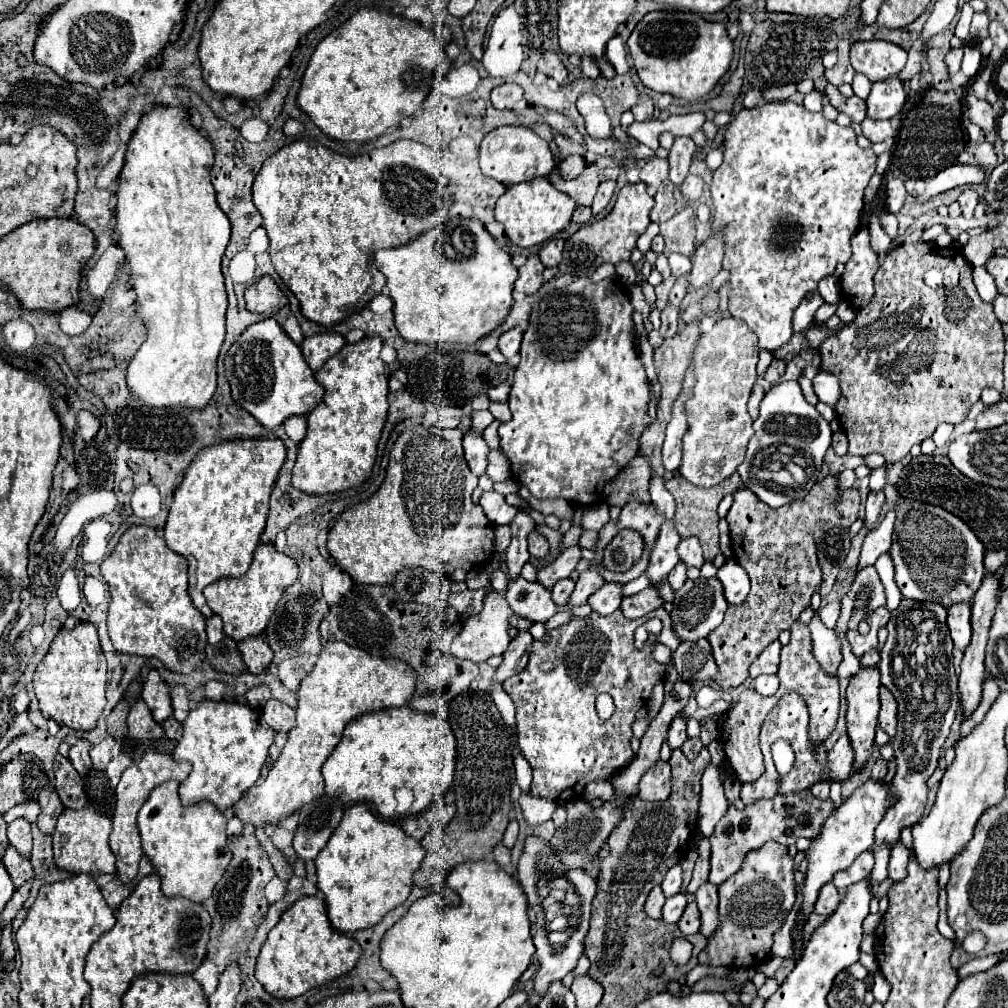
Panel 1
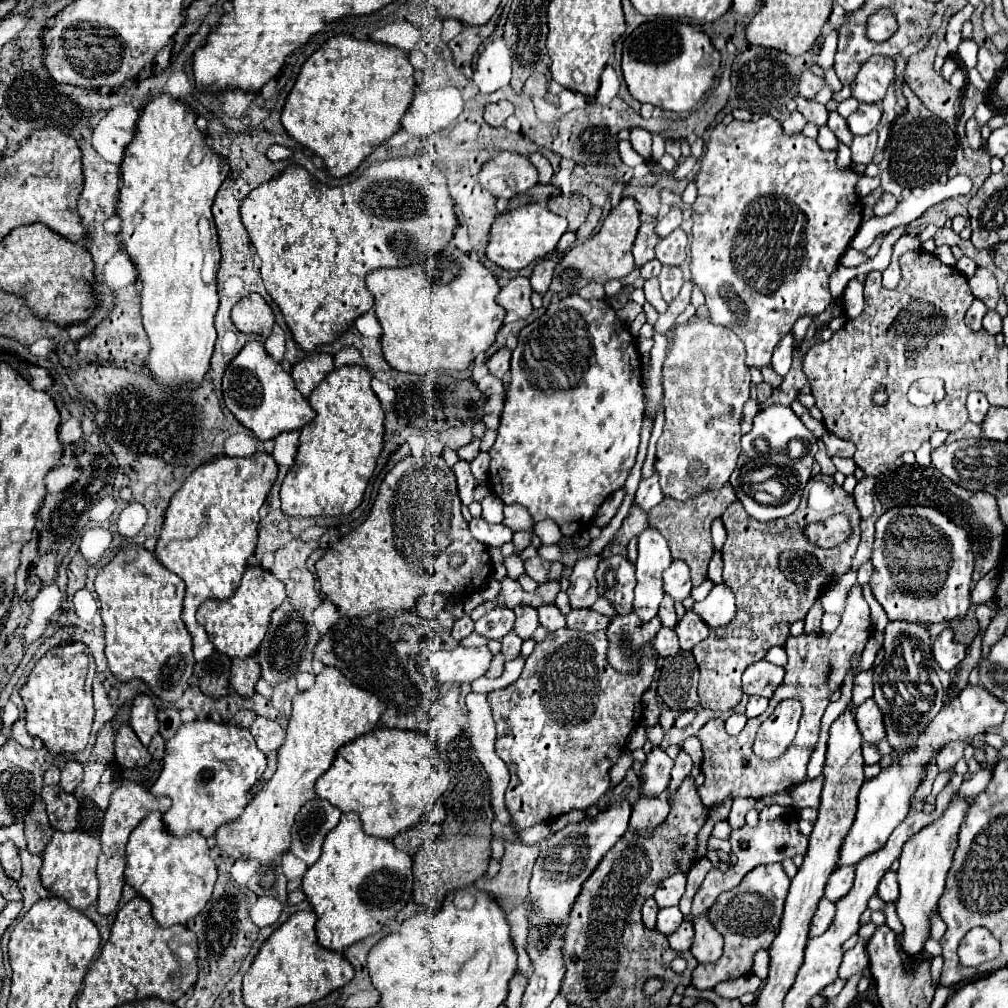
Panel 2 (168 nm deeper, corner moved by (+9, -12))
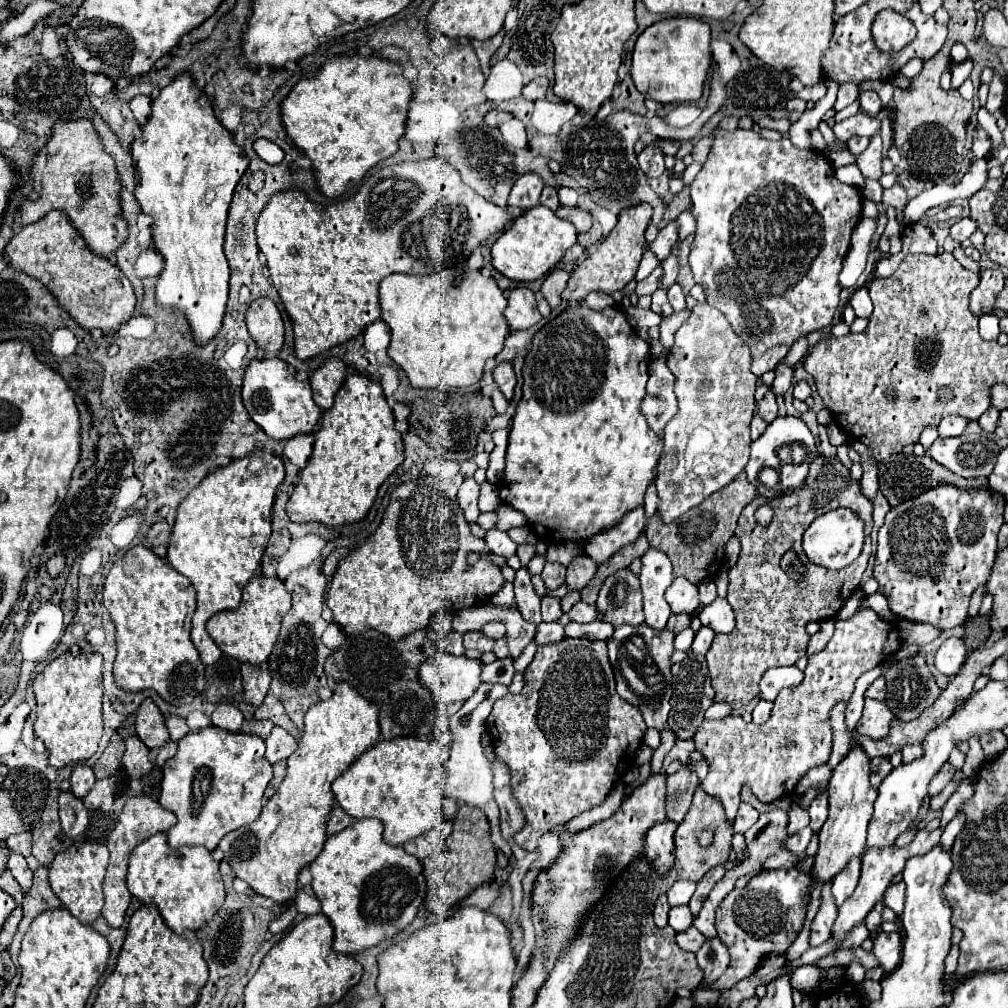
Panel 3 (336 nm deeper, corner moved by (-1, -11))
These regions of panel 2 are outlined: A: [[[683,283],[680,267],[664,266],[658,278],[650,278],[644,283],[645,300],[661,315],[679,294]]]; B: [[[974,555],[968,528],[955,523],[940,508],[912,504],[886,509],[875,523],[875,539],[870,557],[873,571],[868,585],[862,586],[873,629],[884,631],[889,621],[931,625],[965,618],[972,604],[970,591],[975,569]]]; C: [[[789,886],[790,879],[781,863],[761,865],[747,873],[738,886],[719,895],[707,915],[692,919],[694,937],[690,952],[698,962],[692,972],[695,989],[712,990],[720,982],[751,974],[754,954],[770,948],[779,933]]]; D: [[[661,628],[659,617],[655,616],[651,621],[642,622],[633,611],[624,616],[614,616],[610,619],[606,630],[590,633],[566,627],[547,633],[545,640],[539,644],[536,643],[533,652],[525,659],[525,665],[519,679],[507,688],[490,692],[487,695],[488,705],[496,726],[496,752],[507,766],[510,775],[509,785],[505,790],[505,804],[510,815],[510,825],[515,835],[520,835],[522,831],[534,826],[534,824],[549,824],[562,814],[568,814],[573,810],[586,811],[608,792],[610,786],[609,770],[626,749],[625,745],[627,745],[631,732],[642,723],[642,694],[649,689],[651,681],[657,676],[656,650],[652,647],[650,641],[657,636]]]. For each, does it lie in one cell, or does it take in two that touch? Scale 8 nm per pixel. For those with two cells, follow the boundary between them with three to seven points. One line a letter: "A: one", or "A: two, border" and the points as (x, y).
A: two, border (658, 278), (661, 297), (668, 304)
B: two, border (867, 585), (870, 587), (874, 598), (881, 606), (886, 617), (890, 620)
C: two, border (706, 915), (708, 921), (722, 935), (723, 949), (717, 960), (710, 963), (698, 963)
D: two, border (606, 630), (606, 661), (621, 672), (638, 671), (641, 649), (649, 643)

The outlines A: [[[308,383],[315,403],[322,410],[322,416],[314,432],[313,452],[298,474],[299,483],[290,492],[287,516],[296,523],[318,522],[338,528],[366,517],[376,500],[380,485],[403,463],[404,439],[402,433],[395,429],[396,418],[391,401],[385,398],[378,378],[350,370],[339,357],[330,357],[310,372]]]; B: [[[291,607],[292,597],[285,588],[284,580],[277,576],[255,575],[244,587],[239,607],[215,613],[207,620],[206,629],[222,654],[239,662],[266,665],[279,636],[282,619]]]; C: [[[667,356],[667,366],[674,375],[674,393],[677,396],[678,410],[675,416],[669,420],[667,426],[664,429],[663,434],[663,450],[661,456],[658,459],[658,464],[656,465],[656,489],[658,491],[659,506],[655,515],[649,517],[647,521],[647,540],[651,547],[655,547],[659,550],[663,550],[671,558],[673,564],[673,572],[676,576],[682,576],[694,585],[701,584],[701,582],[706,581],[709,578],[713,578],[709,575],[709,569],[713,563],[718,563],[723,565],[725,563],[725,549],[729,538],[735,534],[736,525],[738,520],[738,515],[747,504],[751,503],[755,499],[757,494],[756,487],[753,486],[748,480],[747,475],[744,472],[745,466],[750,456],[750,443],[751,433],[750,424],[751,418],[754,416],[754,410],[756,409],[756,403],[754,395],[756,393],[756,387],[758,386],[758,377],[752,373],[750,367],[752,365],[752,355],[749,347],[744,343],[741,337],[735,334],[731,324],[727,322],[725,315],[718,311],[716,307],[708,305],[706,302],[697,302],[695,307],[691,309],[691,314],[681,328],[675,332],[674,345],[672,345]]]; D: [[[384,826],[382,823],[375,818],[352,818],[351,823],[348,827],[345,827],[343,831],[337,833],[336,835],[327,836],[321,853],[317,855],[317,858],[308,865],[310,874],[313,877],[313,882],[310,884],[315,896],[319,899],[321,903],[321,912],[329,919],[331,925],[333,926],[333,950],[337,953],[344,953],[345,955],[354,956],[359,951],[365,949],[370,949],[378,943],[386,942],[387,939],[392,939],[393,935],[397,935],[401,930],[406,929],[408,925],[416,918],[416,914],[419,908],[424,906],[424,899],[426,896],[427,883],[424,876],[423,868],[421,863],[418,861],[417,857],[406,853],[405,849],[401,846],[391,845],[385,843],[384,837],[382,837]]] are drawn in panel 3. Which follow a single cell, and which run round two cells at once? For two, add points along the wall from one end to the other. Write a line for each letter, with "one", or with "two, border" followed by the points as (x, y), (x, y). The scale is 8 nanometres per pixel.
A: two, border (349, 369), (333, 397), (332, 404), (322, 410)
B: one
C: two, border (743, 472), (669, 522), (664, 522), (657, 512)
D: one

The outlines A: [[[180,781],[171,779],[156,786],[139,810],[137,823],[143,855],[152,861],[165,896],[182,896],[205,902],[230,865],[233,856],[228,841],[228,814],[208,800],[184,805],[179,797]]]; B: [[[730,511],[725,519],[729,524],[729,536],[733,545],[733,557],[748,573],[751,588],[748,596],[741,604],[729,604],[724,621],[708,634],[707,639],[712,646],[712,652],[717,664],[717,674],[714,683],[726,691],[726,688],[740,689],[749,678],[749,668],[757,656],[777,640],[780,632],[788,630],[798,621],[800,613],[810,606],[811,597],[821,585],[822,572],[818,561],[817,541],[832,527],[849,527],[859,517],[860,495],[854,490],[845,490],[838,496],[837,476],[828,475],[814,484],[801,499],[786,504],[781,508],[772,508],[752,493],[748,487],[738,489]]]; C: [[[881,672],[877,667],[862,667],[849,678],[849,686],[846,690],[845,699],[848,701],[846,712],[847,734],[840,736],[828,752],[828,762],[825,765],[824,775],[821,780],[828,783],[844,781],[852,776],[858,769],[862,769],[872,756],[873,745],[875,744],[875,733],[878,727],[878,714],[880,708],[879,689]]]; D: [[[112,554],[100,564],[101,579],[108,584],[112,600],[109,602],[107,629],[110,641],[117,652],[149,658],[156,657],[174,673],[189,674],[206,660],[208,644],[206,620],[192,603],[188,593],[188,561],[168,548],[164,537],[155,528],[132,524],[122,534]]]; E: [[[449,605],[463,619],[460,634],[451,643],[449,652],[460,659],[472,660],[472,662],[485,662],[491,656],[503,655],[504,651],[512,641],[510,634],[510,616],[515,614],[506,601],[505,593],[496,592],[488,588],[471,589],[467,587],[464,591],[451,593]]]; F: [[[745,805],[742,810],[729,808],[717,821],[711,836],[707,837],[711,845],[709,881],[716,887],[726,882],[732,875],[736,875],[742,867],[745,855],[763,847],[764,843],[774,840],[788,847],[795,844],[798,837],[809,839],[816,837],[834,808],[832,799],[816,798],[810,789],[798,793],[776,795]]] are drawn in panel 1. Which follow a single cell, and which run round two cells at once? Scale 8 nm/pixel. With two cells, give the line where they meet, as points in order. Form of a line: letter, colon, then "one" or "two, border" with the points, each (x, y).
A: one
B: one
C: two, border (847, 734), (854, 753), (853, 765), (856, 769)
D: one
E: two, border (487, 589), (482, 607), (473, 615), (463, 619)
F: one

